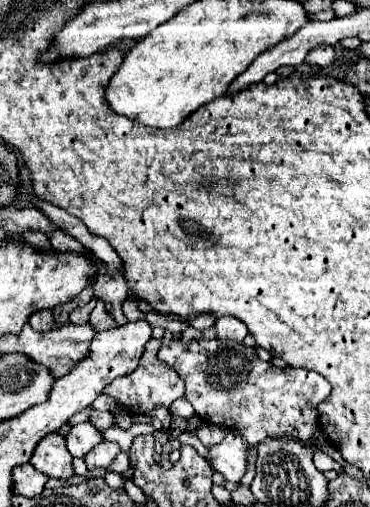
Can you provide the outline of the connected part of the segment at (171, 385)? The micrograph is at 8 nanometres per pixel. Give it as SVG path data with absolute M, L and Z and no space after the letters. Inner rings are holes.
M151 339L145 345L145 353L143 353L137 369L125 377L117 377L117 381L113 381L109 387L105 387L103 393L115 397L117 403L125 405L131 413L137 413L137 415L149 413L155 405L169 407L175 399L183 397L185 383L181 381L181 377L177 377L177 373L173 373L173 369L169 369L169 365L161 363L161 359L157 357L159 347L161 347L161 339Z

